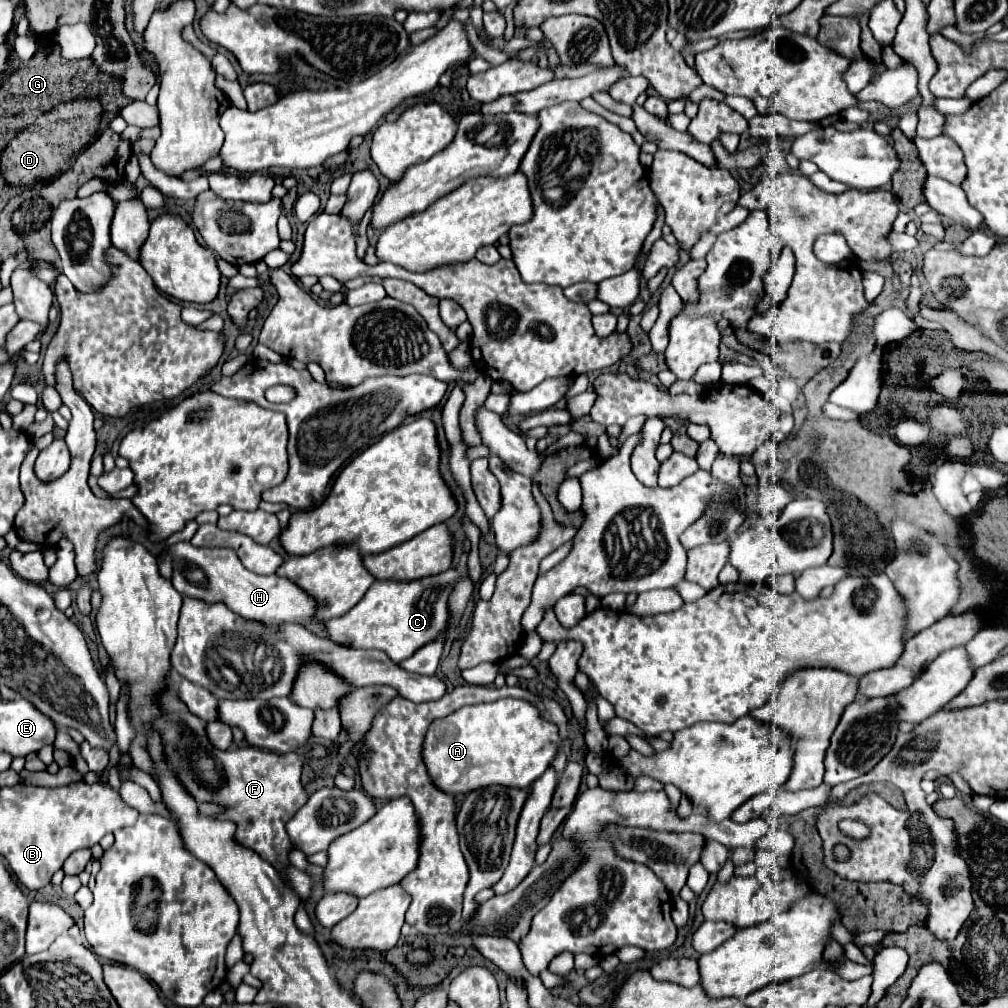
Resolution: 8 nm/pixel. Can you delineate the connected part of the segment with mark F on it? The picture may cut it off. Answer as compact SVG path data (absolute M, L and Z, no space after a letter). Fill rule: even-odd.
M175 673L167 675L167 695L163 695L163 707L167 707L167 719L159 723L163 727L163 745L167 751L167 763L171 763L171 771L175 771L175 777L179 783L183 783L185 791L197 799L199 803L217 803L219 807L225 807L223 813L217 813L215 819L219 821L235 821L235 841L259 855L263 855L265 861L269 861L281 879L285 879L285 869L289 863L289 851L295 849L289 841L289 835L285 831L285 823L307 803L309 795L301 785L301 767L305 765L303 755L289 753L289 755L277 755L273 751L255 749L255 747L243 747L243 749L227 749L219 751L215 749L205 733L205 721L195 717L187 705L181 701L177 691L177 681L173 677ZM211 761L217 769L221 769L221 775L213 775Z

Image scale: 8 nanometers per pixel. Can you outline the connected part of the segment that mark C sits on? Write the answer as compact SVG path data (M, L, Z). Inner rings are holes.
M463 553L457 567L447 569L439 575L415 581L375 581L363 595L363 599L349 613L345 613L343 617L329 619L325 623L327 631L335 643L349 645L355 649L381 649L389 655L389 659L401 663L447 631L447 601L453 591L453 583L455 579L467 575L467 555Z

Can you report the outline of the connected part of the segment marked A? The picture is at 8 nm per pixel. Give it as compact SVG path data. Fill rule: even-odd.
M497 699L491 703L477 703L461 707L459 711L451 713L449 717L437 719L431 723L425 745L423 757L429 769L433 783L447 793L469 793L473 789L481 789L487 785L505 785L505 787L521 787L527 789L535 779L539 779L545 769L555 759L557 751L561 749L561 735L559 727L541 717L541 711L525 701L525 699Z

